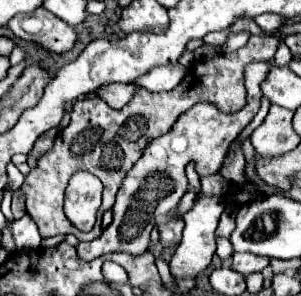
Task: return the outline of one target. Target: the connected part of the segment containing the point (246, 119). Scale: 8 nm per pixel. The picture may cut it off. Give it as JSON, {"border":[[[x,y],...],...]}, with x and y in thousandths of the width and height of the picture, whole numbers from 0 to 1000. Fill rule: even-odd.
{"border":[[[841,209],[814,236],[821,250],[821,351],[801,365],[801,378],[781,385],[741,385],[721,378],[708,358],[648,351],[628,378],[615,378],[575,432],[515,466],[468,520],[468,534],[442,554],[435,581],[415,595],[395,649],[389,682],[375,696],[375,750],[309,818],[276,818],[256,831],[256,851],[276,878],[316,878],[342,858],[369,851],[422,851],[422,858],[468,858],[488,845],[495,791],[515,764],[515,743],[528,730],[561,730],[568,709],[595,689],[608,655],[628,642],[615,561],[628,547],[648,554],[648,574],[661,595],[721,588],[721,568],[734,561],[734,527],[748,527],[761,486],[794,459],[794,446],[841,405],[841,392],[860,372],[867,338],[867,277],[880,270],[894,223],[887,209]]]}

